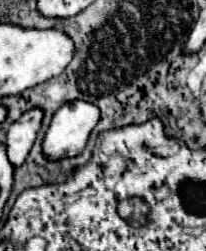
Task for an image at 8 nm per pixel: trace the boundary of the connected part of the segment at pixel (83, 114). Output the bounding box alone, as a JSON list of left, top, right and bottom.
[43,101,99,161]

